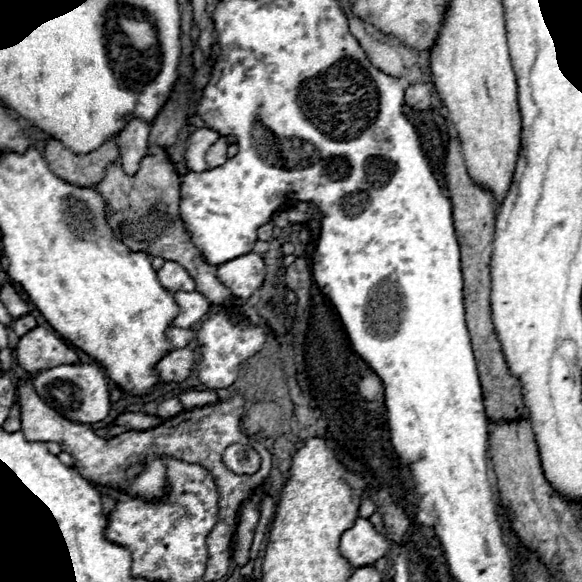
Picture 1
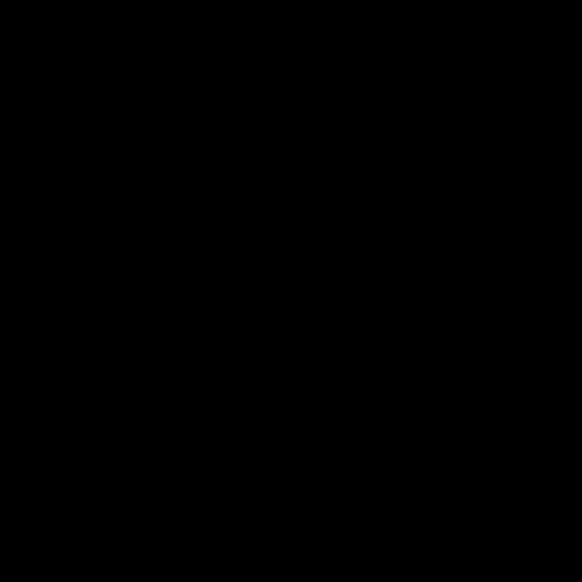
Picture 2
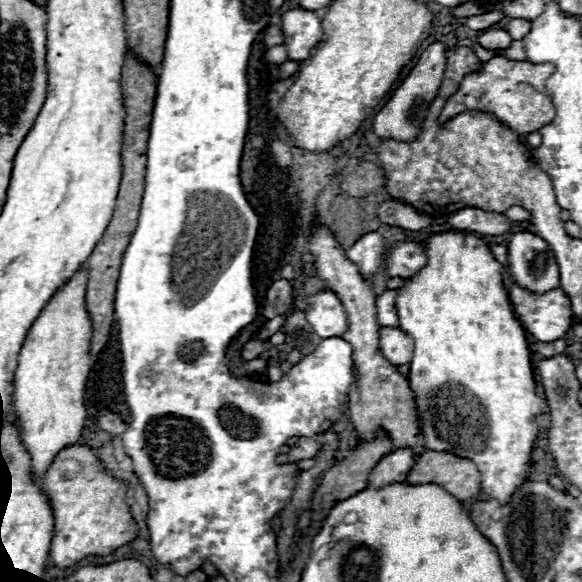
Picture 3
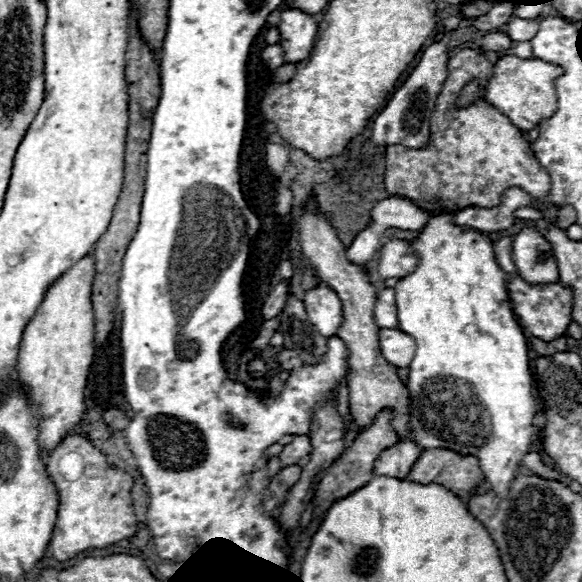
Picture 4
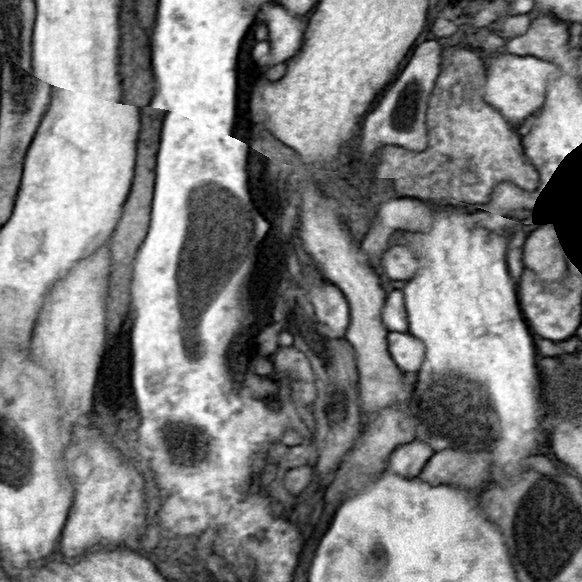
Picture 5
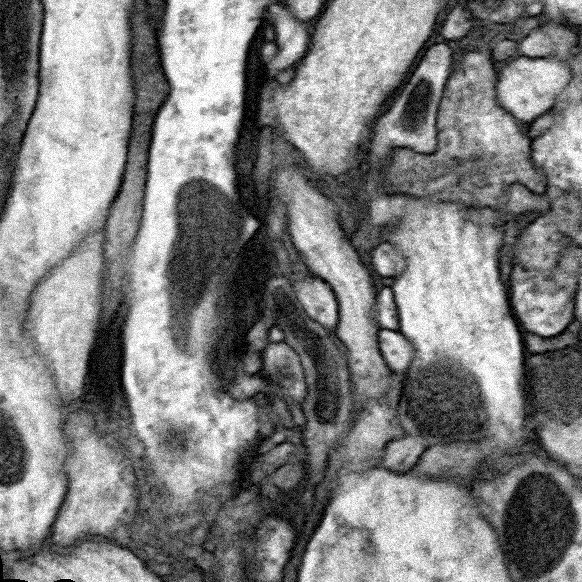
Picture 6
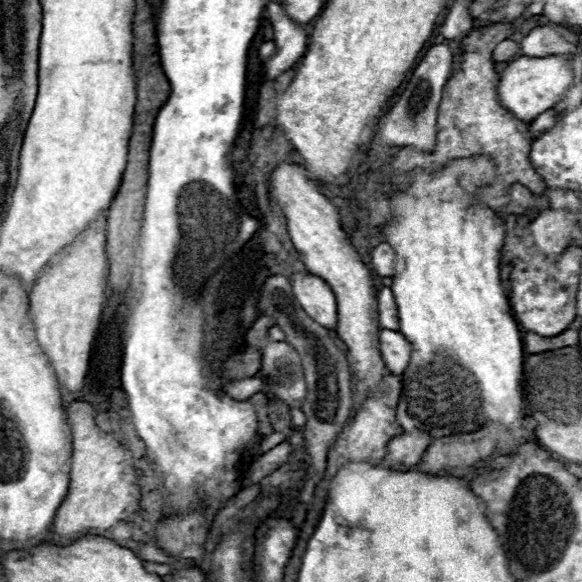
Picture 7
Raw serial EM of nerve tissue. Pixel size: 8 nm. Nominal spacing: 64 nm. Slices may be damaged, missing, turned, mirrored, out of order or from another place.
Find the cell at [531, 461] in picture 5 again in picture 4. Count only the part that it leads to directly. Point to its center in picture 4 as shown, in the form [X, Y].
[533, 462]

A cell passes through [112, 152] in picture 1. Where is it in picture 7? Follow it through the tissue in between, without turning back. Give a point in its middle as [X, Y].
[456, 452]

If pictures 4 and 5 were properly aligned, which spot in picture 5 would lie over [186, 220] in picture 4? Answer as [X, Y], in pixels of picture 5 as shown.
[195, 223]

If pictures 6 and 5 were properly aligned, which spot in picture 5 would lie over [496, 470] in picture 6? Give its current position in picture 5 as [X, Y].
[505, 473]

